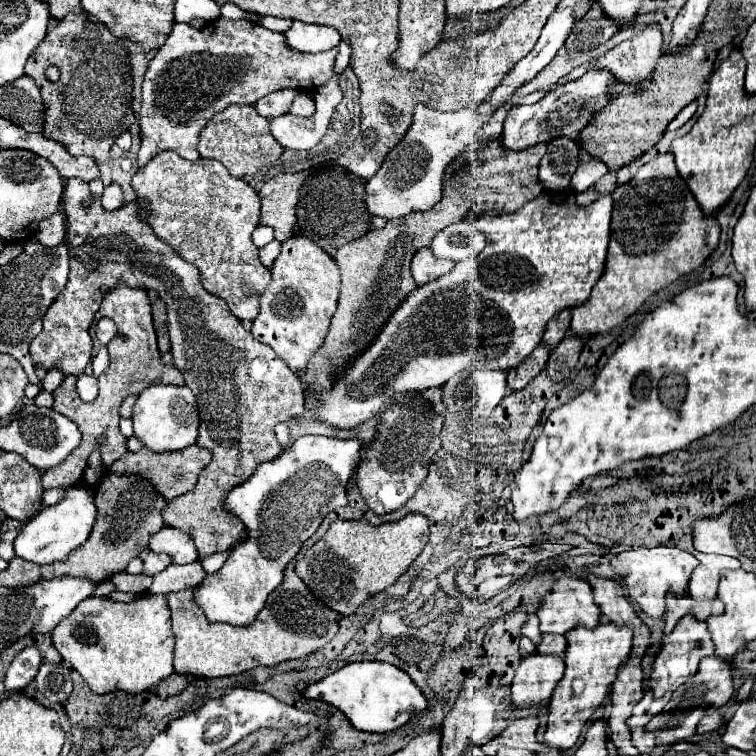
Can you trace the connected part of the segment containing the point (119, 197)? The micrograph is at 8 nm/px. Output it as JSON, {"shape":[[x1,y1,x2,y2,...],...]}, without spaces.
{"shape":[[110,184,104,188,104,194,102,194,102,206,106,210,116,210,124,204,124,194,122,194,122,188,118,184]]}

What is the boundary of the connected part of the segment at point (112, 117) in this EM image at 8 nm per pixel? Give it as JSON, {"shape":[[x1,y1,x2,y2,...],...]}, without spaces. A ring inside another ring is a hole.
{"shape":[[68,14,64,20,50,22,48,36,34,50,26,64,26,74,38,84,42,92,42,102,46,106,44,136,64,144,72,156,90,156,96,162,108,162,110,146,114,144,114,140,122,132,128,132,130,126,136,122,136,116,132,112,132,70,128,64,128,48,124,42,128,40,112,36,112,32,104,28,104,24,92,22,86,14],[48,66,60,68,62,76,58,82,50,82,44,76]]}

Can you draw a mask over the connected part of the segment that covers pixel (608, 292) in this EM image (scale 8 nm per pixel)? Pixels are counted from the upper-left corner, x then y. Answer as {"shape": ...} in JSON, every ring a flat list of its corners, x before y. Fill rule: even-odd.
{"shape":[[668,152,644,164,636,176,612,192,614,212,606,270,594,284,590,298,572,308,570,332,576,336,606,334,628,320,648,296,664,290,682,274,700,268,716,250,720,224,714,216,704,218,692,192,680,178,674,156]]}

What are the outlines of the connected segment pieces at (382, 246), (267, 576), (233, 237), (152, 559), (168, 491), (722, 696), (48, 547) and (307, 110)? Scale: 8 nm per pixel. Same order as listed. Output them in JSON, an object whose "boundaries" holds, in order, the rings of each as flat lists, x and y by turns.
{"boundaries":[[[500,138,490,144,480,144,468,172,456,170,448,178,444,176,442,200,428,212,414,212,412,216,390,220,384,228,370,230,362,238,344,244,334,256,342,274,338,310,332,316,324,346,300,374,302,382,316,384,318,388,330,386,332,376,344,366,344,362,364,350,364,346,376,336,376,332,396,310,396,304,400,304,400,300,414,290,416,282,412,280,410,270,414,252,430,244,442,228,468,216,480,216,484,212,516,212,526,202,540,196,544,188,538,180,538,162,544,152,546,144,534,144,532,148,524,148,520,152,508,152,508,148,500,146]],[[300,436,290,450,284,450,272,462,260,464,250,480,236,486,228,494,224,506,244,520,248,537,229,552,224,568,210,574,198,588,194,588,194,602,204,610,210,622,228,622,234,626,248,626,254,622,256,614,264,608,268,594,282,584,284,568,290,560,294,560,300,546,316,534,318,526,330,512,346,506,346,486,358,468,360,452,362,442,356,438,342,440,328,436]],[[172,150,160,152,144,168,138,169,132,187,137,200,147,209,148,216,144,218,154,234,200,270,204,288,224,298,232,314,240,320,254,320,260,312,258,300,272,282,272,272,260,264,258,248,250,238,260,218,256,190,231,176,216,160,189,161]],[[148,552,148,554,144,556,142,574,146,574,146,576,156,576,156,574,162,572,168,564,170,564,170,556,168,556,168,554,154,554,154,552]],[[196,444,190,446,190,448,184,448,180,452,152,452,148,448,140,448,134,454,126,452,122,458,118,458,110,466,108,474,136,474,136,476,148,480,150,484,154,484,154,488,170,502,176,496,182,496,196,486,198,474,210,462,210,458,212,458,210,450,206,450,202,446,196,446]],[[706,656,700,662,698,672,692,676,690,682,682,684,678,690,674,690,672,694,672,704,668,706,668,710,656,714,646,726,646,732,652,734,664,734,664,732,676,732,676,742,678,740,688,740,690,736,696,734,696,726,698,722,708,716,710,712,714,712,716,708,724,706,734,694,734,684,732,684,732,670,730,670,730,662,728,660,720,660,716,656]],[[72,488,66,492,66,498,56,506,42,508,34,518,30,518,14,540,16,556,36,562,36,564,52,564,60,560,68,560,70,552,80,548,86,542,88,534,96,524,96,504,92,488]],[[300,94,300,96,292,102,292,108,290,108,290,114,302,116,302,118,310,118,314,112,316,112,314,100,310,100,306,94]]]}

